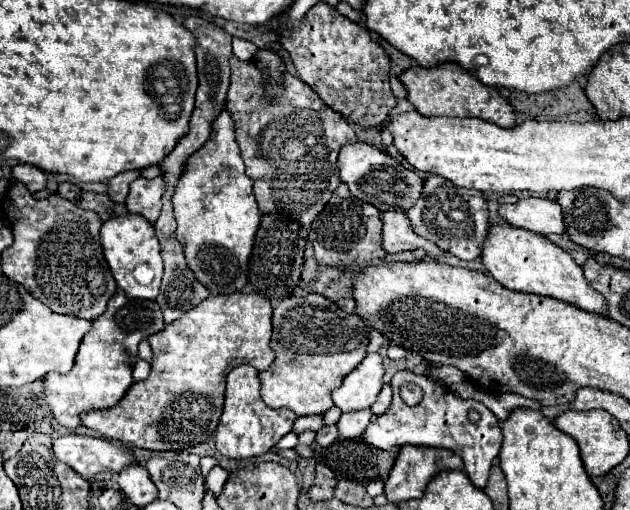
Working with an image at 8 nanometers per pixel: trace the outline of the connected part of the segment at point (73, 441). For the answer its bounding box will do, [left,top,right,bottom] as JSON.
[52,434,136,478]

